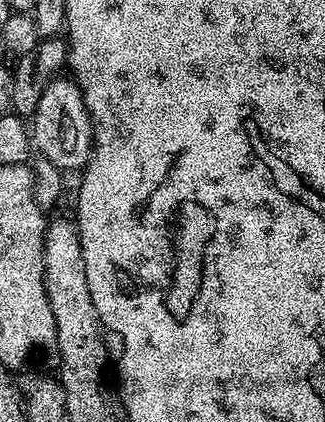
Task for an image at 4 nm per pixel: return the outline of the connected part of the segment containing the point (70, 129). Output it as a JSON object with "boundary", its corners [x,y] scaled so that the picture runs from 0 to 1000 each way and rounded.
{"boundary":[[[203,182],[166,185],[138,209],[138,218],[126,218],[108,273],[89,284],[89,306],[117,372],[151,379],[188,408],[243,408],[280,382],[286,301],[255,220],[243,216],[231,192]]]}

